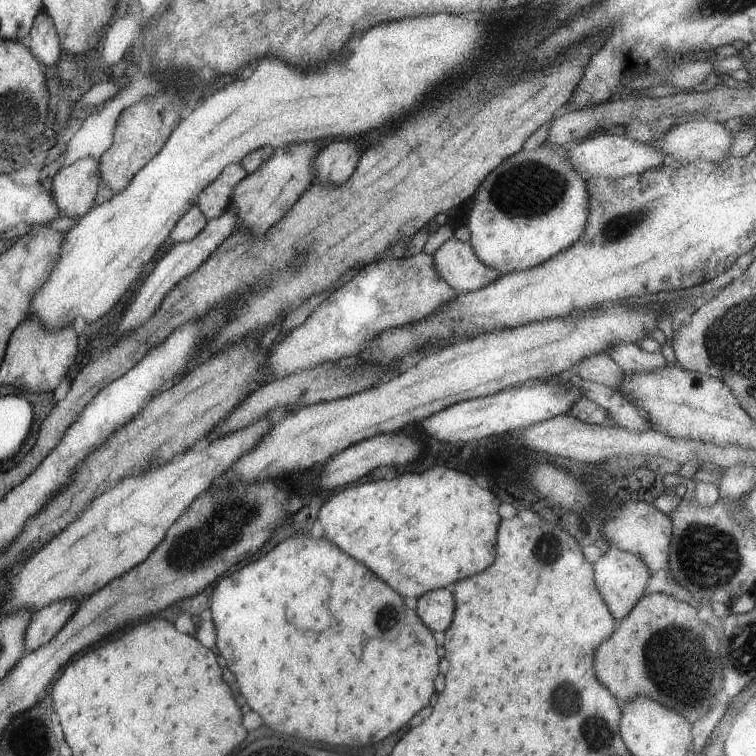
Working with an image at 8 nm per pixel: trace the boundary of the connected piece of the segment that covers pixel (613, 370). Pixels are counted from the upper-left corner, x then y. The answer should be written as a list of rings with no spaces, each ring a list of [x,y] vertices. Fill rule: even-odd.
[[[600,351],[584,357],[576,363],[578,374],[586,380],[616,389],[626,374],[623,367],[617,365],[606,351]]]

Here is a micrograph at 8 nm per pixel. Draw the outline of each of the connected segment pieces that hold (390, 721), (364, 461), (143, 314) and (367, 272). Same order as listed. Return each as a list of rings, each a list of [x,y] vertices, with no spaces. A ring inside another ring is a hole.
[[[301,534],[296,537],[288,537],[283,542],[276,544],[266,556],[260,560],[254,560],[242,566],[226,576],[216,584],[213,589],[212,605],[208,609],[216,624],[218,632],[218,650],[228,660],[228,666],[232,672],[236,672],[240,682],[240,692],[248,700],[248,706],[258,712],[264,718],[264,724],[270,726],[276,732],[298,736],[310,742],[322,742],[322,744],[348,744],[348,746],[370,746],[380,740],[384,740],[390,734],[396,734],[400,728],[404,728],[416,712],[426,708],[430,704],[430,696],[434,694],[434,678],[438,676],[438,644],[434,639],[434,633],[423,623],[418,613],[407,608],[404,597],[400,592],[392,590],[384,580],[380,580],[376,574],[370,572],[370,568],[364,568],[362,562],[354,560],[346,552],[342,552],[336,544],[326,537],[310,538],[309,534]]]
[[[400,432],[376,435],[349,446],[325,462],[317,479],[317,488],[330,492],[334,488],[340,488],[340,486],[360,480],[362,476],[378,466],[404,466],[406,462],[414,462],[420,454],[422,454],[422,446],[412,436],[402,436]]]
[[[228,209],[222,216],[217,219],[207,220],[206,228],[188,242],[178,243],[172,246],[169,252],[166,252],[162,259],[157,262],[153,272],[142,282],[134,302],[128,308],[128,314],[124,314],[124,320],[120,324],[120,334],[130,332],[132,328],[140,326],[144,320],[148,320],[148,316],[152,316],[152,312],[156,312],[156,308],[160,306],[160,300],[164,300],[164,296],[170,292],[170,288],[179,283],[185,276],[194,272],[200,264],[202,264],[209,254],[212,254],[230,234],[236,230],[237,216],[233,210]]]
[[[424,252],[410,258],[388,256],[379,261],[368,263],[360,269],[358,274],[353,276],[352,280],[336,289],[318,305],[304,323],[293,328],[274,350],[267,352],[268,372],[262,385],[327,362],[356,357],[382,331],[418,322],[418,320],[431,315],[444,303],[455,299],[456,295],[459,295],[459,292],[442,279],[433,267],[433,256]]]

